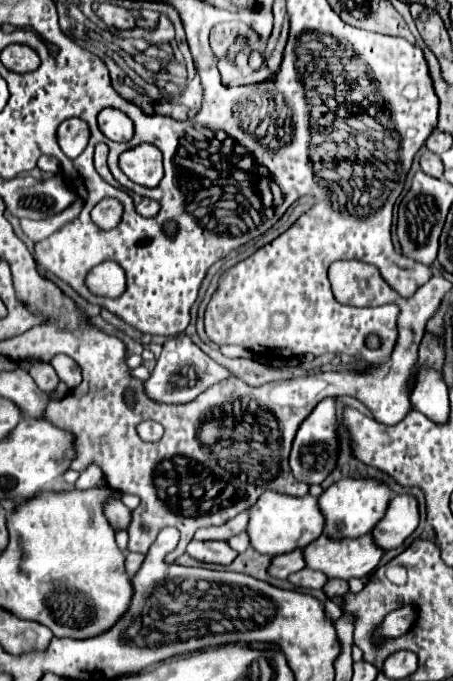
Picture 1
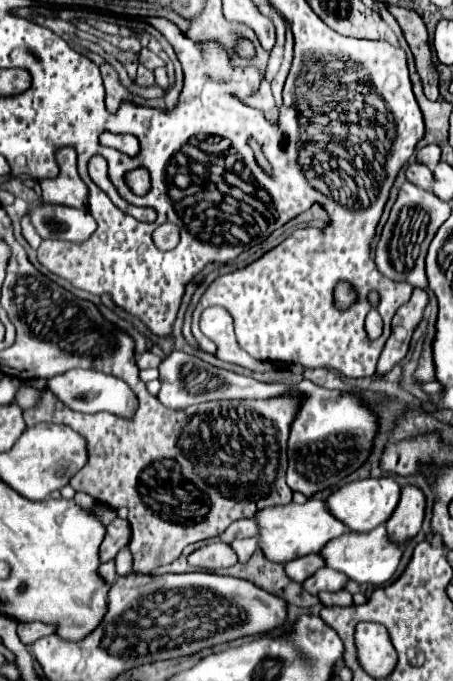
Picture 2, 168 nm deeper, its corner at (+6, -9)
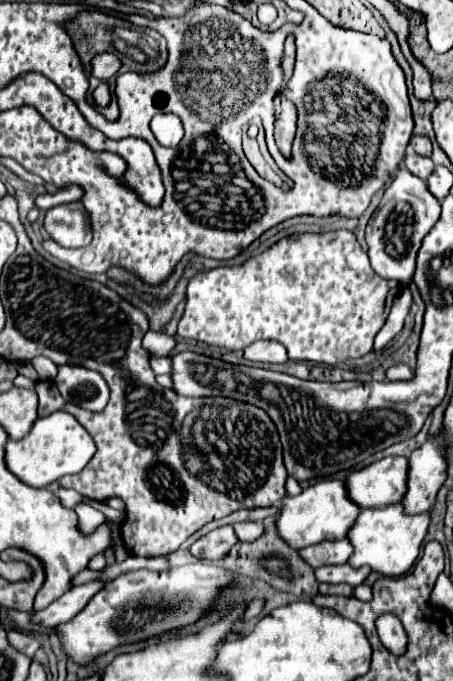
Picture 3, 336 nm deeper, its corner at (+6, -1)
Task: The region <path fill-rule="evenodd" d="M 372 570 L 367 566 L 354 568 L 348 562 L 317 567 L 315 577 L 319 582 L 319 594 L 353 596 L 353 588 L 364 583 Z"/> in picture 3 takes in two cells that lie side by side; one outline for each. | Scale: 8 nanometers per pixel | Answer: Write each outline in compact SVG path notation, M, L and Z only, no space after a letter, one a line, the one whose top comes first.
M348 562L337 565L323 565L315 569L315 577L318 582L331 584L347 584L352 588L357 587L366 581L366 578L372 573L371 567L362 566L352 567Z
M319 582L319 594L353 596L353 588L347 584L331 584L326 582Z

